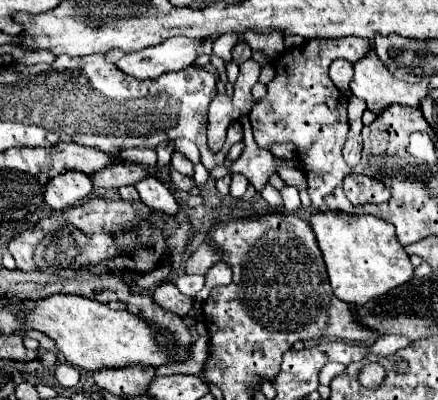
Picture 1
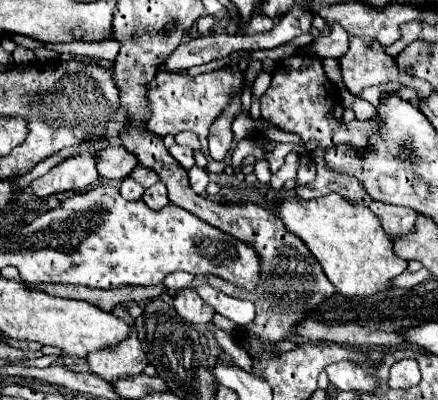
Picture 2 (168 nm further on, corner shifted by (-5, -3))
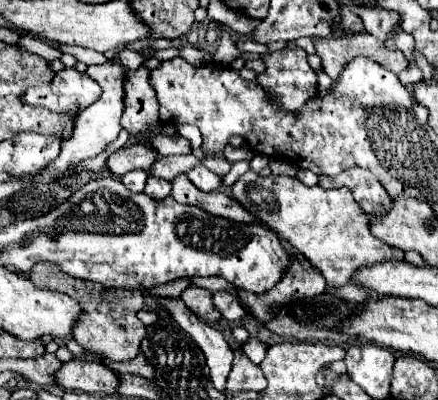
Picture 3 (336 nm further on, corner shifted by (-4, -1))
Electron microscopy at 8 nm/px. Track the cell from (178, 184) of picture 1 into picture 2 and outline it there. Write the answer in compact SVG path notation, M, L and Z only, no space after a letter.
M197 165L189 169L189 181L191 181L191 189L195 193L205 193L205 187L209 183L209 175L205 169L199 169Z

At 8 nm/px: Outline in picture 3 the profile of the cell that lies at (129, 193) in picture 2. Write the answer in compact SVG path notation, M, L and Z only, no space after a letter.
M132 171L132 173L126 173L122 177L122 183L132 191L132 193L142 193L144 191L144 185L146 185L146 179L148 179L148 173L146 171Z

